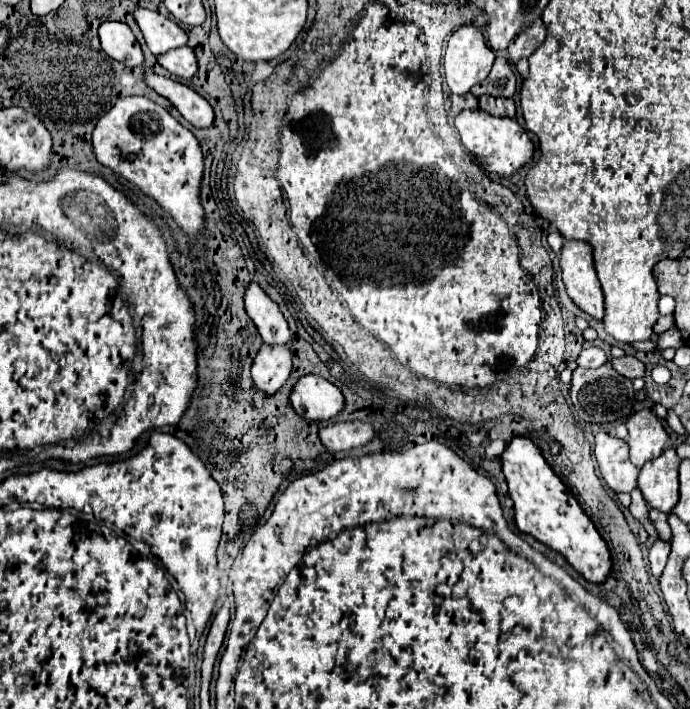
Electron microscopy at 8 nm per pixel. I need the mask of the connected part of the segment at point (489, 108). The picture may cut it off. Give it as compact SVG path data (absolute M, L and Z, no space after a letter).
M484 96L484 98L480 98L480 110L488 112L492 116L508 116L508 118L514 118L514 114L516 114L512 98Z

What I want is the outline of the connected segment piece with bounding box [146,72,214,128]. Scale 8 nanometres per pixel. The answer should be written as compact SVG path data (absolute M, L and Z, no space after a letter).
M146 72L146 82L156 92L160 92L164 98L168 98L178 112L196 128L210 128L214 124L214 110L200 94L196 94L192 88L174 82L170 78L156 76L152 72Z

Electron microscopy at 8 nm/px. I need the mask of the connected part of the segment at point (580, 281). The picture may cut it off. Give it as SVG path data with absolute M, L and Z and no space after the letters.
M566 240L560 252L562 280L568 296L592 318L602 320L604 296L594 268L592 246L584 240Z

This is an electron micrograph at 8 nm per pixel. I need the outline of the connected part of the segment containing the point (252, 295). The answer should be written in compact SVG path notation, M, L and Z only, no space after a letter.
M252 282L244 296L246 312L254 320L264 344L268 346L290 346L292 332L286 318L282 316L278 304L256 284Z

